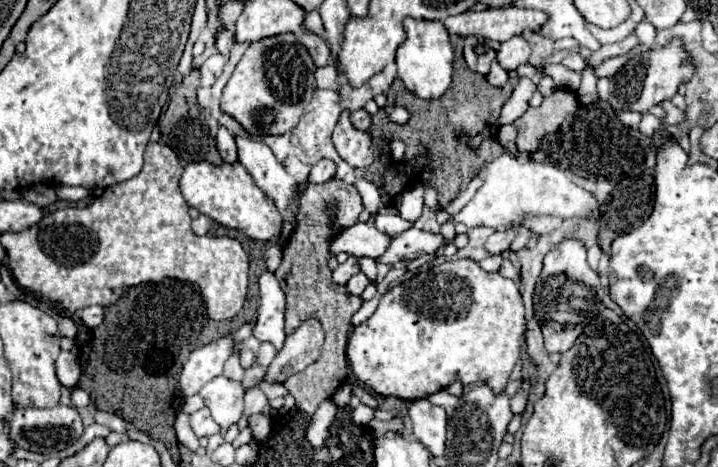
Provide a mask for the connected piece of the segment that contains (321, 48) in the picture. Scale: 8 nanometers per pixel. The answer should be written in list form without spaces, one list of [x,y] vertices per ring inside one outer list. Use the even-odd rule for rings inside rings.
[[[303,32],[301,42],[303,42],[305,48],[309,50],[309,54],[311,54],[311,58],[313,58],[313,62],[315,62],[317,68],[323,68],[323,66],[329,64],[329,60],[331,60],[329,44],[327,44],[323,38],[315,36],[313,32]]]

